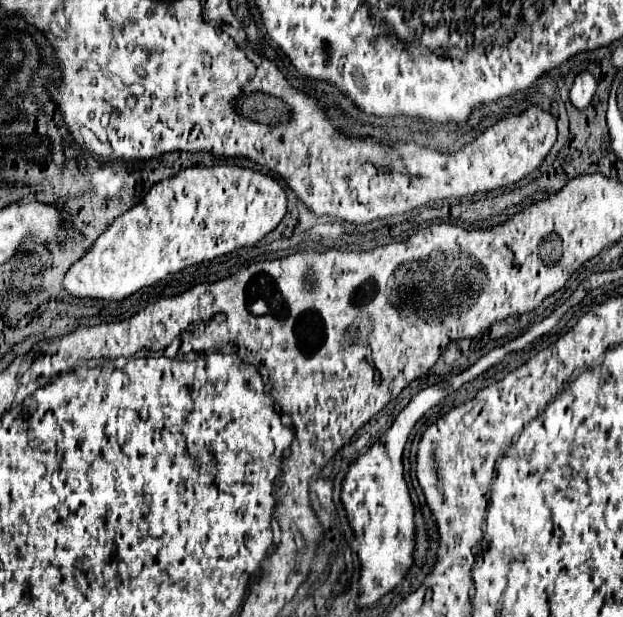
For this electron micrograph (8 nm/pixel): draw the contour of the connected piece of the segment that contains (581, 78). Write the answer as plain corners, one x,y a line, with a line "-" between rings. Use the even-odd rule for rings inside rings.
583,70
573,80
573,86
571,86
571,92
569,92
569,100
571,100
573,106
583,110
593,100
595,90
597,90
597,78
589,70

